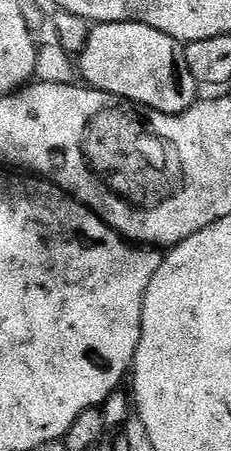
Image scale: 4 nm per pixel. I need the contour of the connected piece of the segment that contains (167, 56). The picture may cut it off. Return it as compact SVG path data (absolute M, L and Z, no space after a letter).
M131 21L95 24L91 29L94 30L87 35L86 46L83 47L82 54L77 54L76 57L81 80L89 88L123 97L161 113L182 113L185 109L191 109L194 102L199 100L200 86L192 75L192 71L188 71L185 48L176 39L164 35L164 31L156 31L144 23L132 23Z

